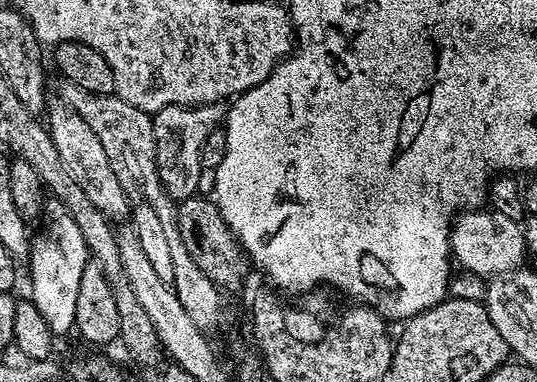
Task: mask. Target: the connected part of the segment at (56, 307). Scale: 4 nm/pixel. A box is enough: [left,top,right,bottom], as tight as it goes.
[27,203,91,334]

